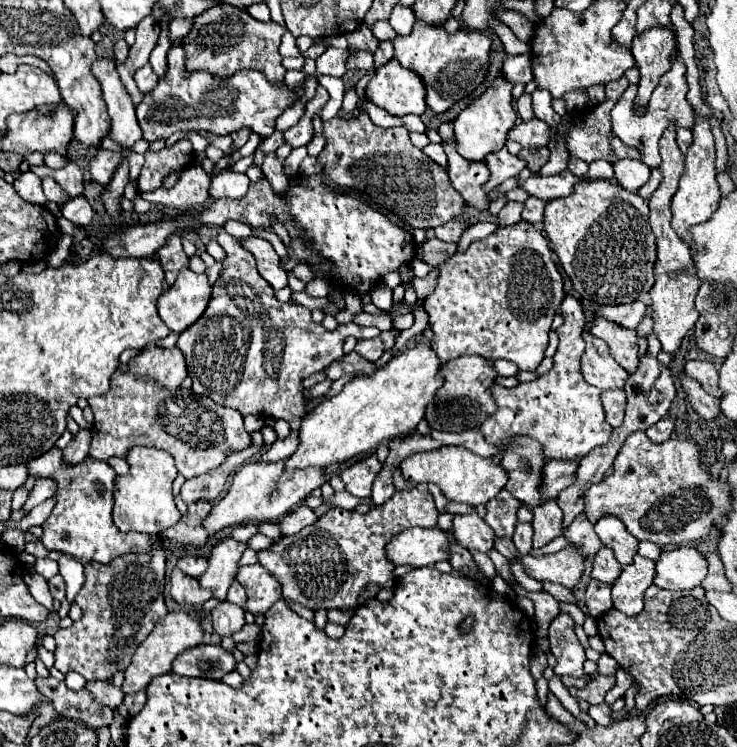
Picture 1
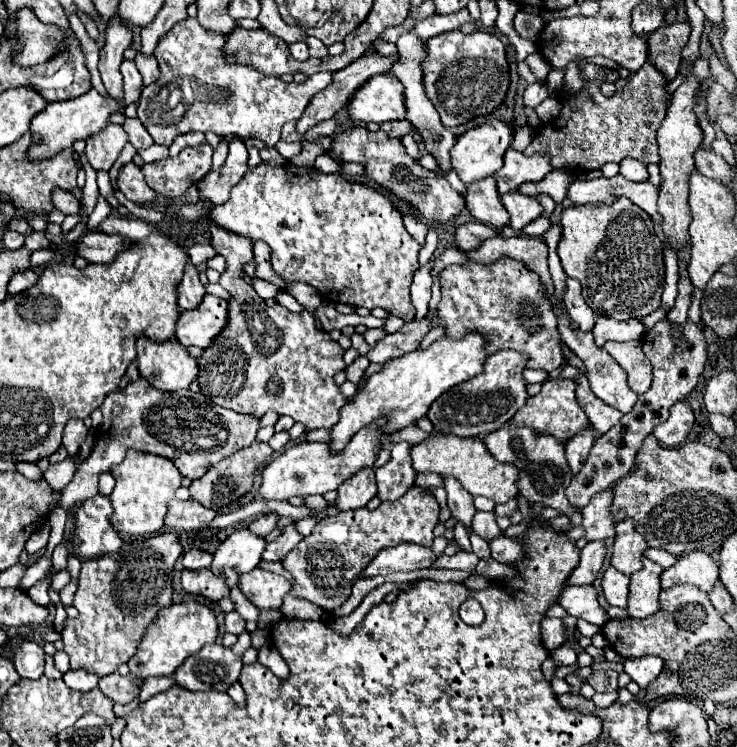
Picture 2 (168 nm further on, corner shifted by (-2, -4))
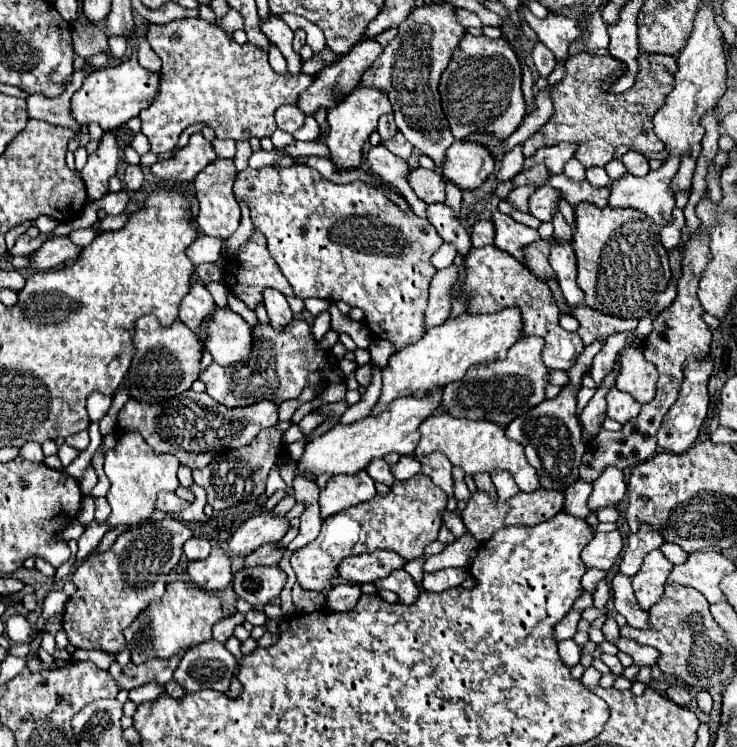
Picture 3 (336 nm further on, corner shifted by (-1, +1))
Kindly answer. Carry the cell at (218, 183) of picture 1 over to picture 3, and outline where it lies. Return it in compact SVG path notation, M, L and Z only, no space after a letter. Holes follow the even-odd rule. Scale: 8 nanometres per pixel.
M95 223L95 225L91 225L91 227L87 227L87 229L77 229L77 231L71 231L69 233L69 237L71 237L71 241L75 243L75 245L79 245L79 247L87 247L97 235L99 235L101 231L99 231L99 225Z

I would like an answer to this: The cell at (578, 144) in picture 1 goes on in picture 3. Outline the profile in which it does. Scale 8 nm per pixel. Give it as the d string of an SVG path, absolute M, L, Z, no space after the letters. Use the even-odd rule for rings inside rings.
M641 53L639 59L639 73L635 79L635 85L627 89L621 95L609 95L601 89L605 79L609 79L619 67L621 61L617 61L611 55L599 57L599 55L573 55L565 61L565 75L555 87L551 87L553 97L553 115L551 119L535 133L527 143L523 143L523 155L533 155L539 147L545 145L557 145L557 143L575 143L575 159L579 159L585 167L605 167L615 151L621 145L631 147L633 151L639 151L643 155L647 153L659 153L663 151L663 143L653 133L653 115L663 107L667 95L673 87L673 73L675 73L675 59L671 55L647 55Z

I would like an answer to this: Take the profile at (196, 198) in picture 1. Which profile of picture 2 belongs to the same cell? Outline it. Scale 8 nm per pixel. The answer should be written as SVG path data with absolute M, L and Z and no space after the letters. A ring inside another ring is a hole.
M132 162L126 164L122 170L120 170L120 176L118 176L118 188L124 192L124 196L136 204L142 204L142 202L150 202L154 198L154 192L152 188L148 188L144 176L142 176L142 170L138 166L134 166Z

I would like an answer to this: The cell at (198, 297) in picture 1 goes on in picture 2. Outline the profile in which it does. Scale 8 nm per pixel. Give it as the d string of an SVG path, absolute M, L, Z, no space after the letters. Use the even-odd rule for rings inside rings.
M212 294L196 312L182 312L176 326L176 338L182 346L198 346L206 350L228 324L228 302Z

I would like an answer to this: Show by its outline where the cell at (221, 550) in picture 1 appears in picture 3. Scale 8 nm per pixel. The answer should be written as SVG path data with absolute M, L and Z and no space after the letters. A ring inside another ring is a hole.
M269 513L255 515L247 519L227 541L227 547L233 555L249 555L263 543L273 543L283 539L289 523L285 517L273 517Z

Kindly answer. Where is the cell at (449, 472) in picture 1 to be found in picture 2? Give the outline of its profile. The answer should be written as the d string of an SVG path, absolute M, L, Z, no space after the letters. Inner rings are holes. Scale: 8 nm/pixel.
M442 432L430 434L426 440L412 446L410 456L416 472L436 472L440 476L454 476L472 496L486 496L492 498L496 504L508 502L510 498L518 496L516 466L508 462L498 462L480 438L458 438Z

